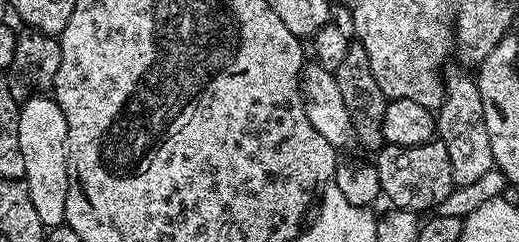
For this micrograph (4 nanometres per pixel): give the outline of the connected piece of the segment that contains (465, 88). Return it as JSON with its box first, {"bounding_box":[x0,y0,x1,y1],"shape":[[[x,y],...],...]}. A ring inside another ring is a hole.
{"bounding_box":[437,68,495,186],"shape":[[[450,68],[446,69],[443,79],[443,105],[437,109],[437,138],[449,154],[449,166],[453,166],[453,182],[457,186],[469,186],[469,182],[477,182],[477,178],[489,174],[489,170],[495,167],[493,146],[489,146],[489,130],[485,130],[485,110],[481,106],[481,94],[476,77],[472,73],[470,76],[461,68]]]}

